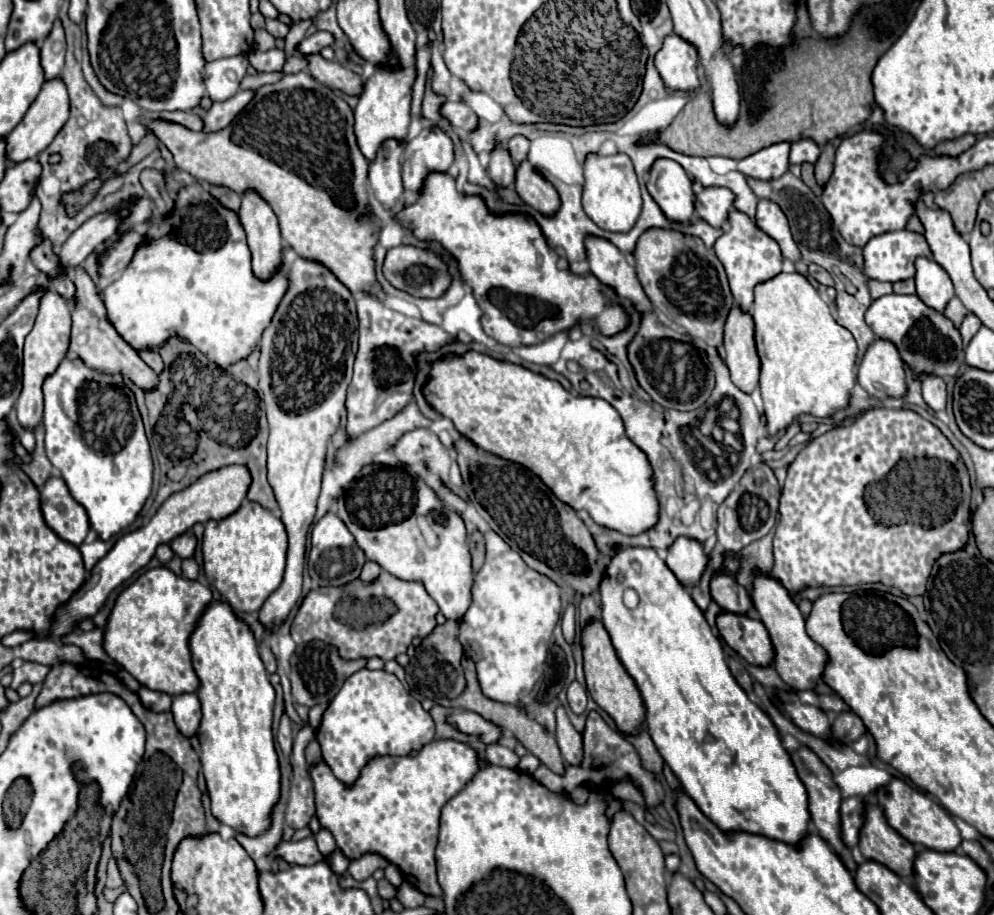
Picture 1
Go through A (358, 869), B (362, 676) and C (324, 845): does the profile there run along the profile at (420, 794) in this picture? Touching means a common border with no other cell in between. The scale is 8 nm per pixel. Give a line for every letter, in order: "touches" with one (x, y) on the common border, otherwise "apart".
A: touches (372, 852)
B: touches (368, 762)
C: touches (331, 834)

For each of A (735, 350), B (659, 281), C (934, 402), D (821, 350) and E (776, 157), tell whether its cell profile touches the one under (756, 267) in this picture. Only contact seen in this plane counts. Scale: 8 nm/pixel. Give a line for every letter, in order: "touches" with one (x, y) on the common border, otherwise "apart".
A: touches (741, 309)
B: touches (725, 274)
C: apart
D: touches (758, 284)
E: apart

